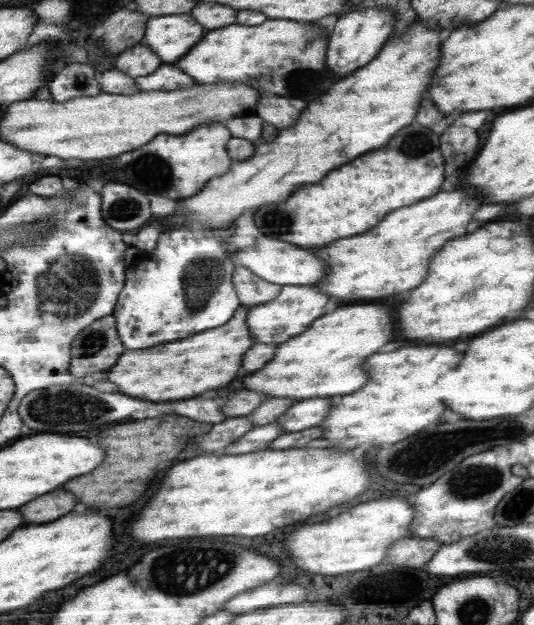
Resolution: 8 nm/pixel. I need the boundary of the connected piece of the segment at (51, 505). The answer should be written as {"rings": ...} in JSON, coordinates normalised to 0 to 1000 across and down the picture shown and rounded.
{"rings":[[[105,782],[101,789],[86,789],[86,795],[71,795],[71,802],[56,802],[56,808],[49,808],[49,814],[37,814],[37,821],[52,837],[86,837],[112,830],[139,811],[142,795],[120,782]]]}

